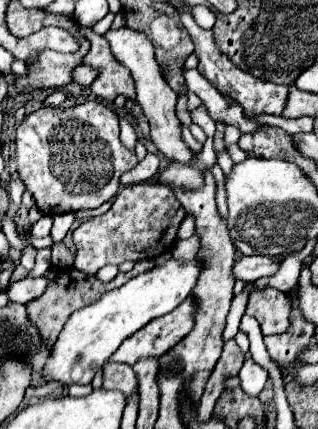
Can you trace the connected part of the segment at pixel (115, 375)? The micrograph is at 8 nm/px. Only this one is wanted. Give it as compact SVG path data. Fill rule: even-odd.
M106 362L104 368L102 368L102 374L104 374L102 388L120 390L120 392L126 394L126 398L138 388L138 380L134 376L134 370L128 364L120 364L120 362L110 364L110 362Z

